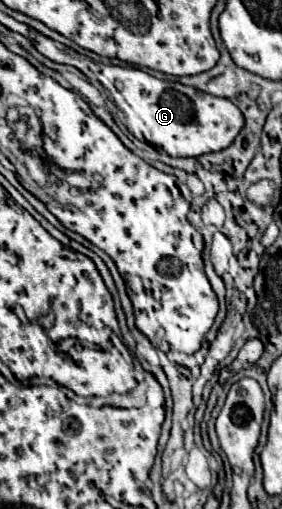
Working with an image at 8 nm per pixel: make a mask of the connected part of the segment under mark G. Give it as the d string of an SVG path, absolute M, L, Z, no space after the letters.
M36 31L36 49L46 55L50 61L72 65L80 69L88 79L96 79L102 83L106 91L112 91L110 99L118 105L118 109L126 115L128 131L158 149L164 149L170 157L200 157L204 153L226 149L244 125L244 117L240 109L224 99L210 93L204 93L194 87L186 87L178 81L162 81L148 75L142 69L133 66L120 67L112 64L99 64L86 55L76 53L74 49L44 37Z

